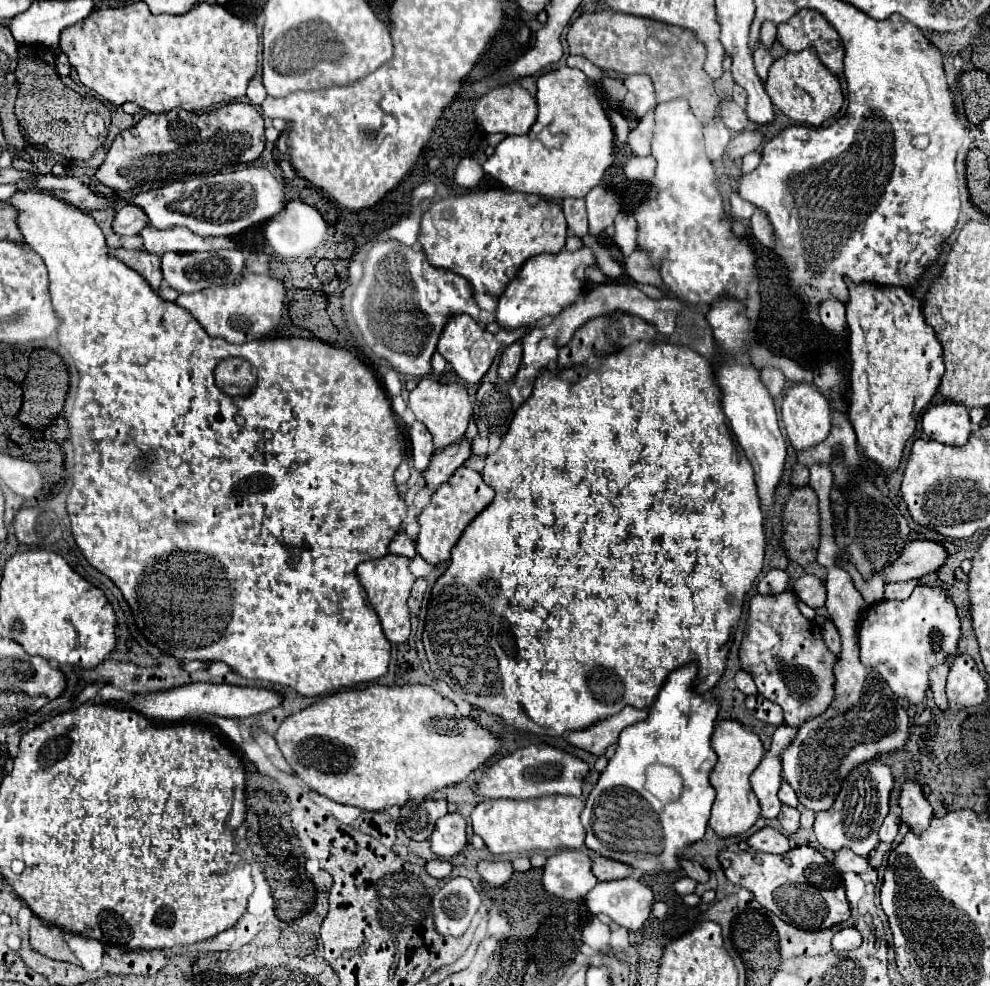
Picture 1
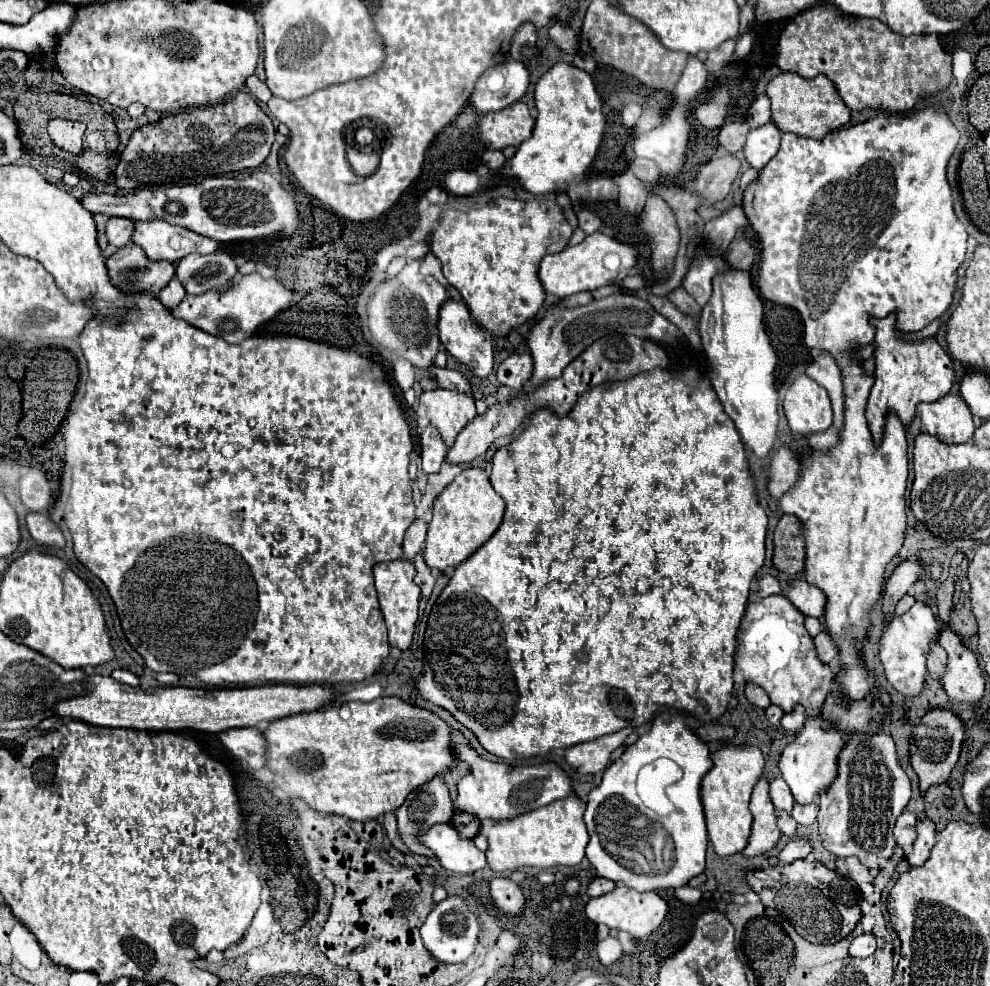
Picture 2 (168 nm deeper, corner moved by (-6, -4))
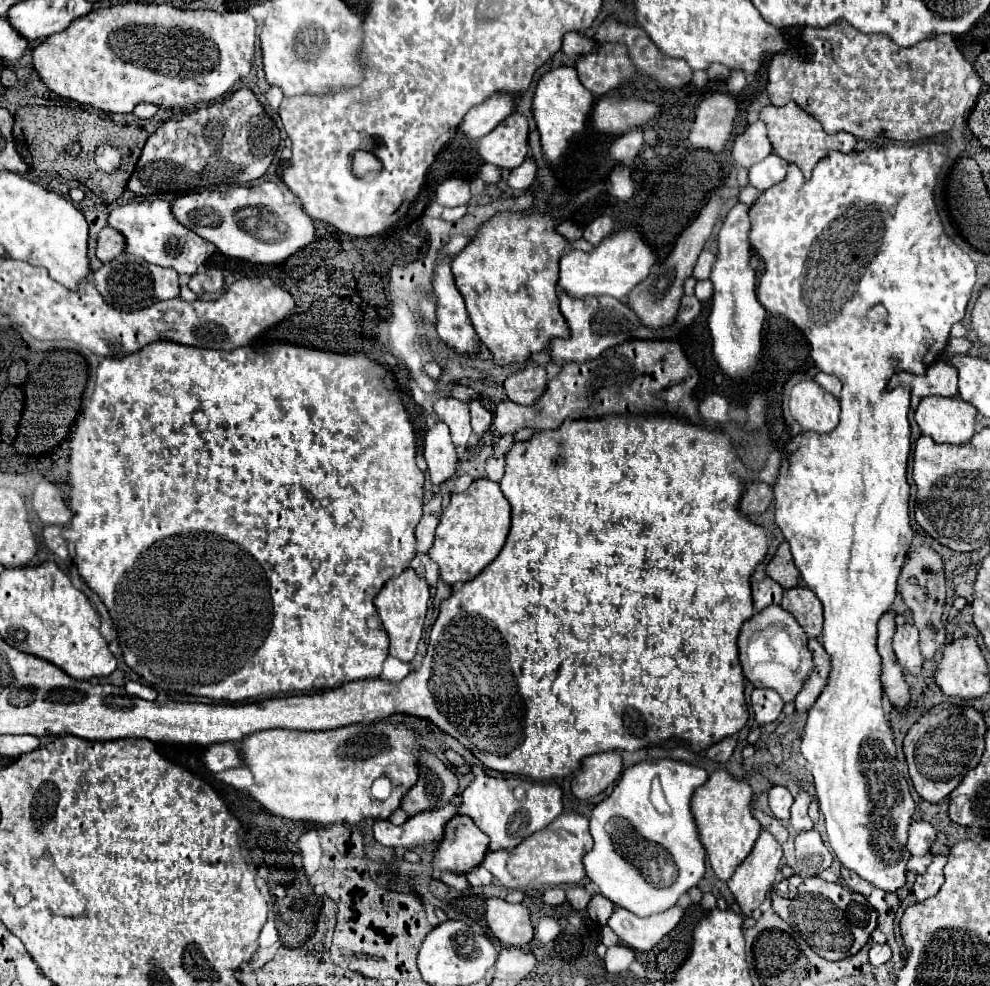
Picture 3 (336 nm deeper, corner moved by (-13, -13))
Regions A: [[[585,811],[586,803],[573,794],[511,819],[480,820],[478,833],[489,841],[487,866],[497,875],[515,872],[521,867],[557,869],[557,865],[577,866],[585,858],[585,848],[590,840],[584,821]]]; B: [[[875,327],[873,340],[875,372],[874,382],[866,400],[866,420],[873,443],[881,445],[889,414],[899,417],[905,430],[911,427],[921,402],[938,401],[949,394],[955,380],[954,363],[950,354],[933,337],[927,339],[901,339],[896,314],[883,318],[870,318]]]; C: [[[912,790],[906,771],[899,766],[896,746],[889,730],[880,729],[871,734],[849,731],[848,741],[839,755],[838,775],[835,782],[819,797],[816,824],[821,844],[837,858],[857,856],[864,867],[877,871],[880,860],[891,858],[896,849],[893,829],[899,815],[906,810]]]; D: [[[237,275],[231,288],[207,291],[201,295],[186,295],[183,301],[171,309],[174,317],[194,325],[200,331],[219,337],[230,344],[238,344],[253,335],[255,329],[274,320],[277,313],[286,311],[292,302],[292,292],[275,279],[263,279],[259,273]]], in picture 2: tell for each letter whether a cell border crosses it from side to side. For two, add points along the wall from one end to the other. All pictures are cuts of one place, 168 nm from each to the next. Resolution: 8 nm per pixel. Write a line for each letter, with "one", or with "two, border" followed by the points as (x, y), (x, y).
A: one
B: one
C: one
D: one

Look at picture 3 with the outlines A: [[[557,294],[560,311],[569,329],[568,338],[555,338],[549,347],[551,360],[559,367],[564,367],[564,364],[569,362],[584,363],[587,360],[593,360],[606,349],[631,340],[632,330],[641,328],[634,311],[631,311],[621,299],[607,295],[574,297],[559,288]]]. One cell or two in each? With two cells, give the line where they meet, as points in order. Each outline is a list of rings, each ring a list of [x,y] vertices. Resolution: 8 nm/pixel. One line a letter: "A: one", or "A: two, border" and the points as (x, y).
A: one

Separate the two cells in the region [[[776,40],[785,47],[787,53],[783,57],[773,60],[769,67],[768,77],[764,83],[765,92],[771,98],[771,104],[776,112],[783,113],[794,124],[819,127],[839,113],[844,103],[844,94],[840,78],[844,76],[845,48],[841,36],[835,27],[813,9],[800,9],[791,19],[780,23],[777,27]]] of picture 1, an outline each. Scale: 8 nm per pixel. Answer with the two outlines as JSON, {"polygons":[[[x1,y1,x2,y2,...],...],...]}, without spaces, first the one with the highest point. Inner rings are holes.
{"polygons":[[[806,8,800,9,791,19,778,25,776,36,776,40,785,47,787,52,798,53,807,48,815,49,824,67,827,67,838,78,844,76,845,48,841,36,839,36,835,27,823,15,819,14,819,11]],[[807,48,773,60,764,87,776,112,783,113,794,124,819,127,831,121,843,107,844,94,839,81,823,66,815,49]]]}

